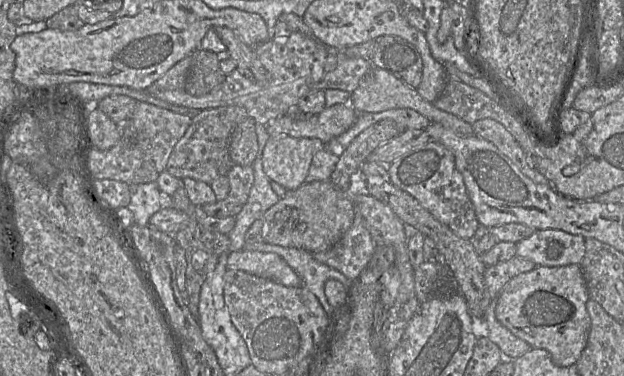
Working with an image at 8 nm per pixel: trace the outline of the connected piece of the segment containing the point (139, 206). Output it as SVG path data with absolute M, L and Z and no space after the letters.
M157 182L129 184L130 203L127 206L133 214L133 223L148 226L153 214L163 208L163 195Z

